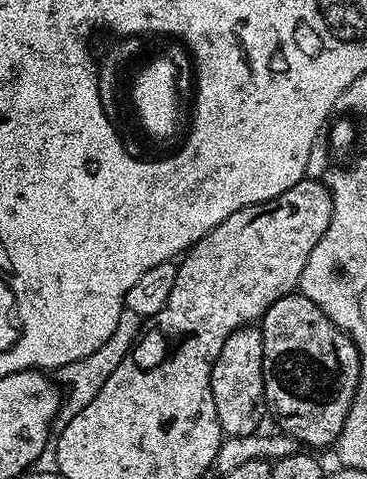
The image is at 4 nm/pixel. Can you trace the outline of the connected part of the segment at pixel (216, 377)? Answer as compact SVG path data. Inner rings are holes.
M258 325L235 327L227 334L224 349L212 365L210 374L210 398L212 410L226 437L242 438L255 434L264 418L264 345L262 328Z

